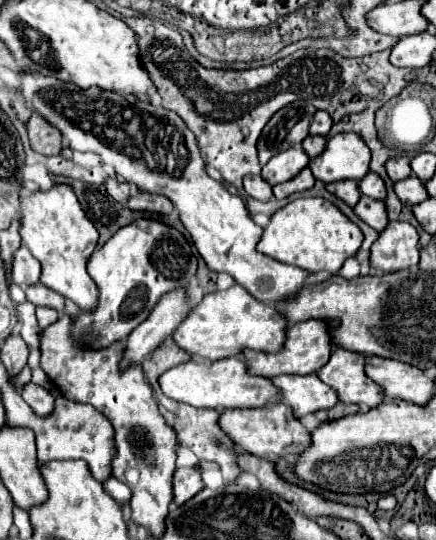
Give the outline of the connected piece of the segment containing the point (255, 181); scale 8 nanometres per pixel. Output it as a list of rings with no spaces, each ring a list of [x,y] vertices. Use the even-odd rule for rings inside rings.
[[[247,175],[247,177],[243,179],[243,187],[245,187],[247,195],[251,195],[253,199],[259,199],[259,201],[269,201],[269,199],[273,199],[271,185],[265,183],[265,179],[261,179],[261,175]]]

